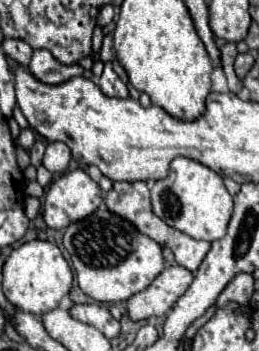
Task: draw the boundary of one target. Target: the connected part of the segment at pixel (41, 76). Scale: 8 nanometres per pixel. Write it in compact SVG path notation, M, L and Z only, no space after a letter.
M34 50L28 70L44 84L60 84L84 73L84 69L78 64L66 66L56 62L56 58L48 50Z

